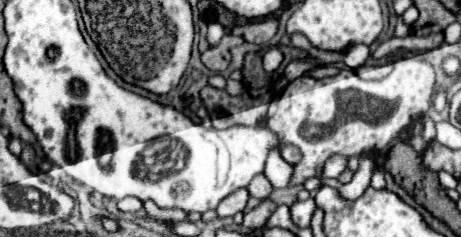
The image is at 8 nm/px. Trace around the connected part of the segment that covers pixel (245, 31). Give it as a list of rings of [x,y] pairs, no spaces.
[[[266,18],[260,22],[250,22],[244,26],[234,26],[232,34],[242,36],[250,44],[266,44],[272,40],[278,32],[278,20],[276,18]]]

